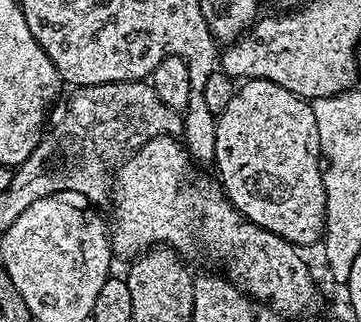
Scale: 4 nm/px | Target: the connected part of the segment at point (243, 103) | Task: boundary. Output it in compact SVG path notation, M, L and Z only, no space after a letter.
M250 78L242 81L236 87L236 93L225 111L216 115L217 131L215 132L215 156L213 162L217 166L216 173L219 175L221 187L225 194L233 202L233 207L238 210L246 220L255 223L257 226L267 228L275 232L281 238L286 238L288 242L296 247L309 246L313 243L320 243L322 235L325 233L325 188L324 176L322 174L323 159L320 150L318 125L315 124L315 112L312 111L310 103L301 98L295 92L275 84L271 80L262 78Z

